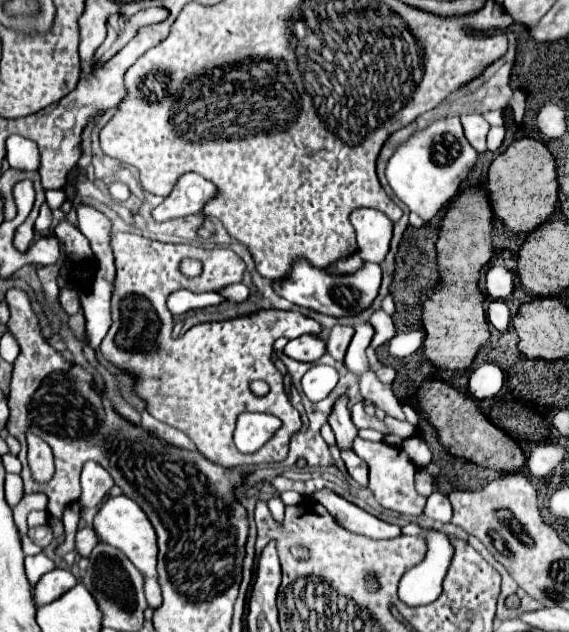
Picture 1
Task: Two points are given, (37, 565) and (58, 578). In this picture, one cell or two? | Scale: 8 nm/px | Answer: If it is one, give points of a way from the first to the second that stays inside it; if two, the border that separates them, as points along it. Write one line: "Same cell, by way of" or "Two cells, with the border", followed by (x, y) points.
Two cells, with the border (32, 586), (35, 586), (37, 584), (37, 581), (39, 581), (39, 579), (45, 573), (48, 573), (49, 571), (52, 571), (56, 568)

